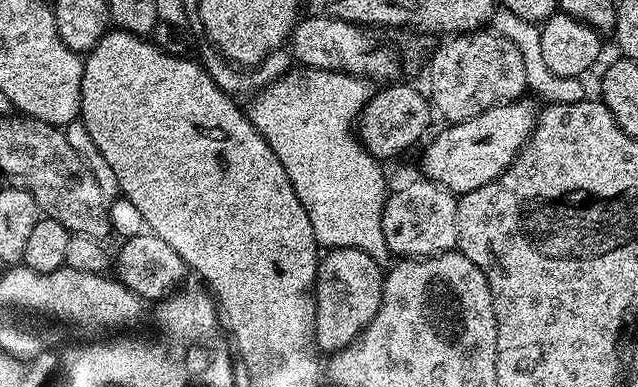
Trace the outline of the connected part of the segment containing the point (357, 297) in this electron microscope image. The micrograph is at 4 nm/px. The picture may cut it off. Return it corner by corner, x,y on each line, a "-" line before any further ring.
352,247
330,248
320,258
315,282
317,341
323,353
348,347
373,321
383,300
384,268
369,253

